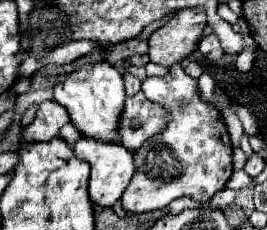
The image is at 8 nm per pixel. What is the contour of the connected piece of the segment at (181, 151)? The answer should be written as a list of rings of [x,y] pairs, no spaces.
[[[174,63],[164,77],[148,77],[142,83],[142,93],[168,111],[170,123],[134,151],[136,171],[120,199],[124,209],[130,213],[156,211],[178,197],[206,203],[232,175],[232,143],[218,107],[200,97],[198,81],[186,75],[180,63]]]

